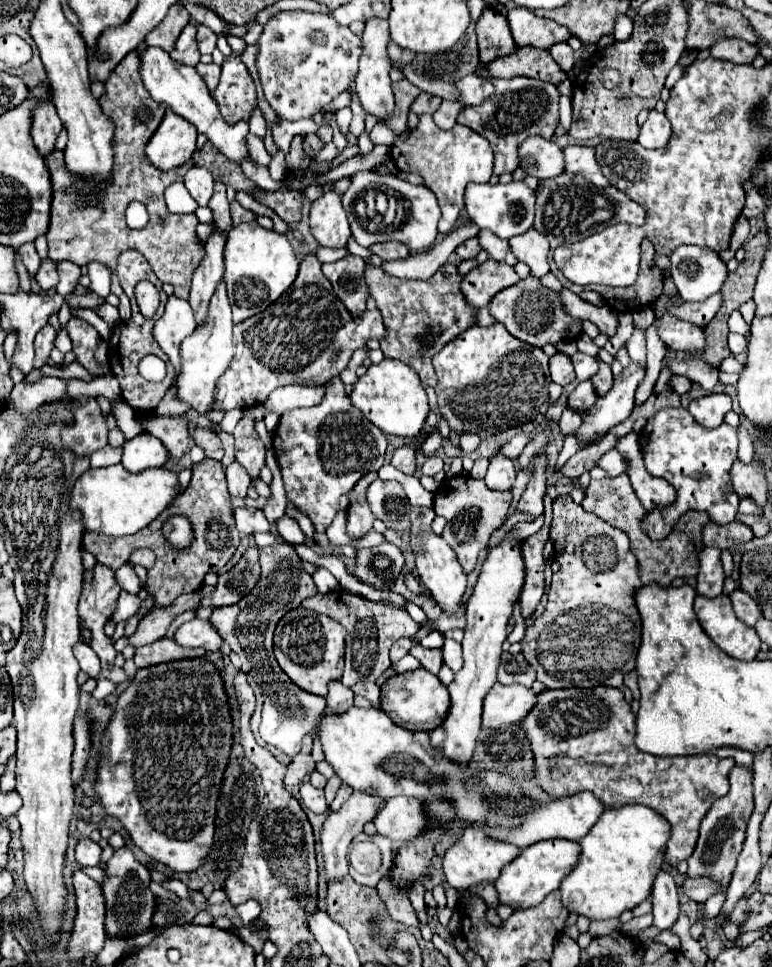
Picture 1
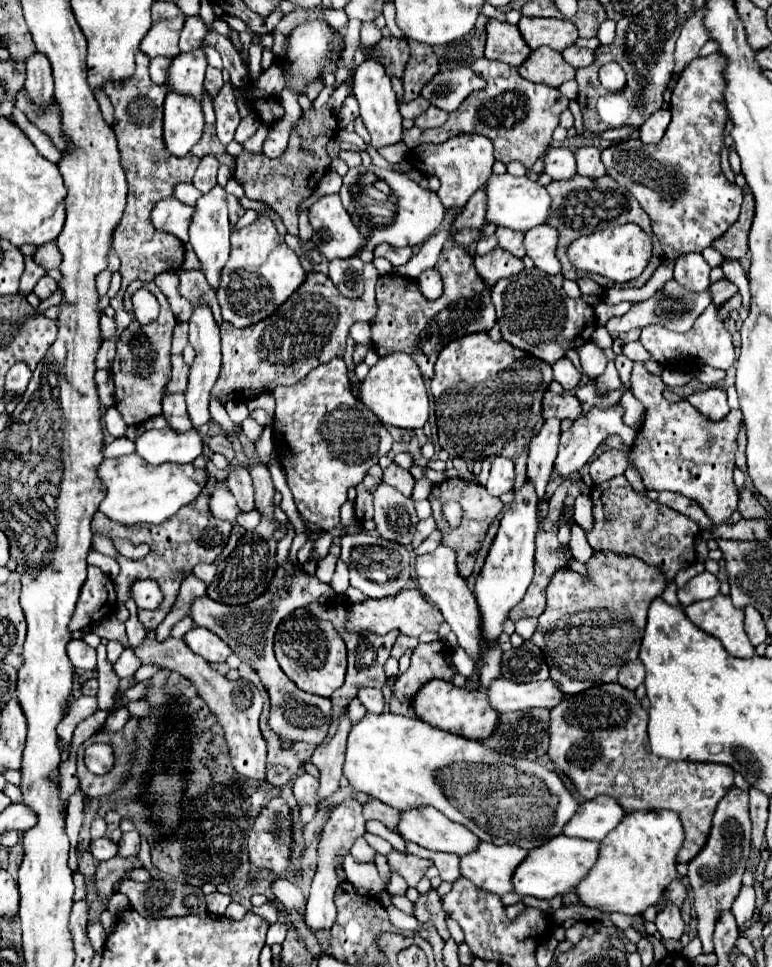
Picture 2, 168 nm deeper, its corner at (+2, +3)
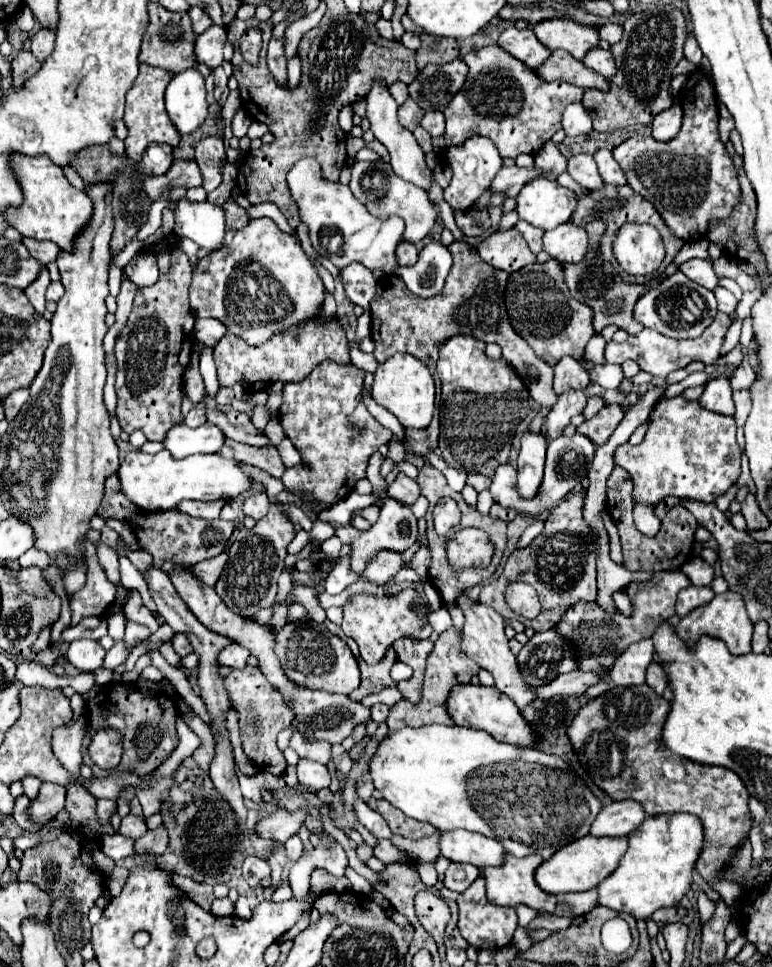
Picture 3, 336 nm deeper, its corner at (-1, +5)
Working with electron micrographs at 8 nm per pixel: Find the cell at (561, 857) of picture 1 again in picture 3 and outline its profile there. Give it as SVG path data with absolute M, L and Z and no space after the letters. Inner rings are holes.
M585 836L579 838L565 848L557 850L549 860L545 860L535 874L537 884L549 894L565 894L565 892L585 892L601 884L615 868L619 860L627 852L627 838L595 838Z

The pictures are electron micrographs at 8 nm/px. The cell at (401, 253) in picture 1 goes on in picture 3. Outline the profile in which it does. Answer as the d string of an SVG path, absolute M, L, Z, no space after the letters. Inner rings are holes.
M401 242L397 248L397 260L401 266L413 266L417 262L419 250L411 242Z

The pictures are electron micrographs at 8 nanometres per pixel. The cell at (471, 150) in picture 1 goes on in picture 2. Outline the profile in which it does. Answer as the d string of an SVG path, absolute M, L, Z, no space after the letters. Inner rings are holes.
M458 134L448 138L448 142L442 144L424 144L418 148L416 158L420 162L414 162L416 170L420 170L426 176L436 176L440 180L440 202L446 210L450 208L462 208L470 196L486 182L486 178L492 174L494 164L494 148L492 142L484 136L476 134Z

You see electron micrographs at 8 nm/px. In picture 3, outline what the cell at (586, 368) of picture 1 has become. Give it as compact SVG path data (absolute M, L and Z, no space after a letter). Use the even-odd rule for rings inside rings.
M719 312L717 318L713 320L713 324L703 332L703 336L699 336L695 340L675 340L675 338L667 338L667 336L653 332L653 330L643 330L635 336L629 336L629 340L625 340L625 342L613 342L611 340L605 346L605 358L611 364L623 364L625 360L635 360L643 372L665 378L669 372L685 368L693 360L701 360L707 366L715 364L719 360L719 348L723 344L727 328L729 328L729 318L727 318L727 314Z

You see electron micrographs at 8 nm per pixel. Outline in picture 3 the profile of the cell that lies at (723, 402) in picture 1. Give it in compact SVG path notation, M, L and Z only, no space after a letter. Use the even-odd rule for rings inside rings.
M713 378L705 384L705 392L699 398L699 404L711 412L733 416L735 406L731 400L731 384L727 378Z

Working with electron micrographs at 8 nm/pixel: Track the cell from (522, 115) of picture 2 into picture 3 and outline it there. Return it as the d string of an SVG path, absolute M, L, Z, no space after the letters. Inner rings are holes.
M497 44L463 56L463 62L469 66L469 76L445 110L447 126L443 138L447 146L459 146L479 134L493 140L501 158L517 158L523 152L537 154L561 128L565 106L581 102L585 92L567 82L545 82Z

